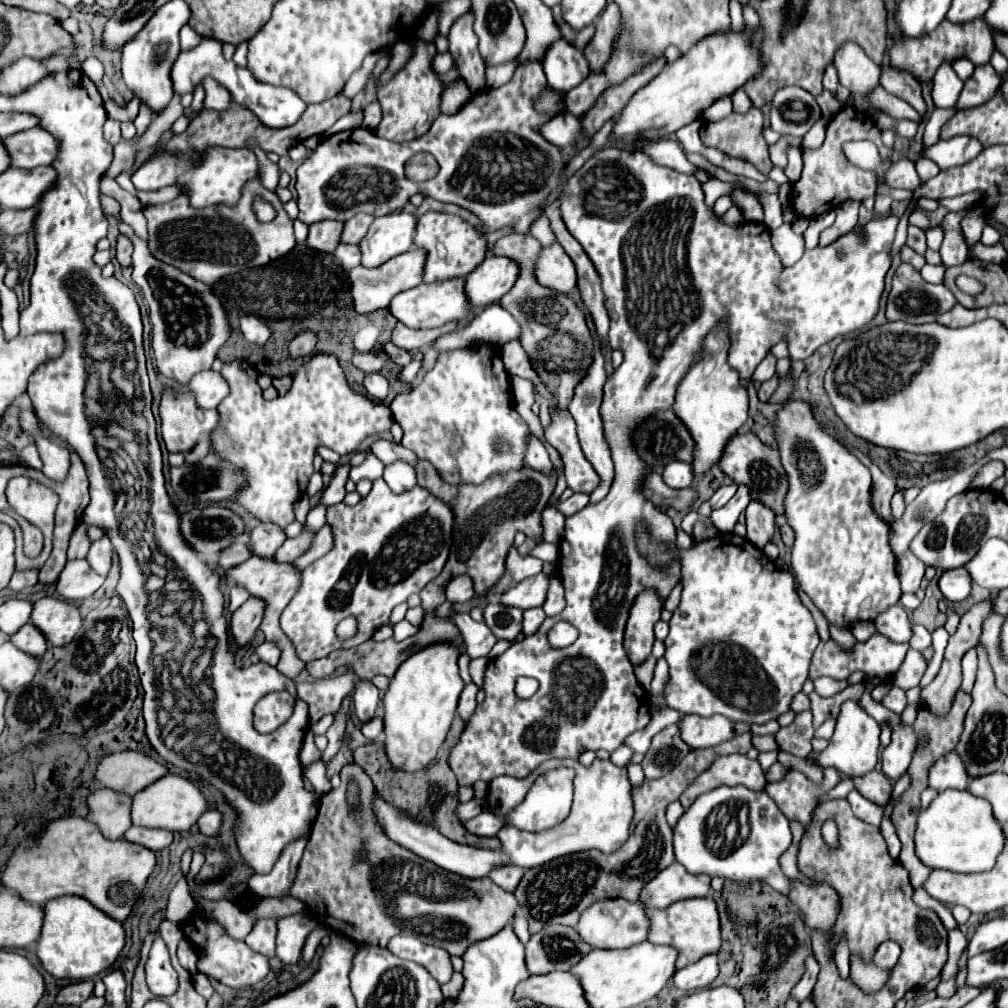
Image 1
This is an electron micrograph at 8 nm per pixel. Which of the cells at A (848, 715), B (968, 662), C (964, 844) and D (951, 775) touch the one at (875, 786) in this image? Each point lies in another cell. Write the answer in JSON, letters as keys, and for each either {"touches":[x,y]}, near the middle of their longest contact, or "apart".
{"A":{"touches":[864,775]},"B":"apart","C":"apart","D":"apart"}

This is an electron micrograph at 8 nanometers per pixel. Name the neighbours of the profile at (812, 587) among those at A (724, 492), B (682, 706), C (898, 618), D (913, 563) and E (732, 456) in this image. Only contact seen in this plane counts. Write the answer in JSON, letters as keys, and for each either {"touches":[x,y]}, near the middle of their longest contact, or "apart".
{"A":"apart","B":{"touches":[794,577]},"C":{"touches":[884,611]},"D":{"touches":[898,575]},"E":{"touches":[787,477]}}

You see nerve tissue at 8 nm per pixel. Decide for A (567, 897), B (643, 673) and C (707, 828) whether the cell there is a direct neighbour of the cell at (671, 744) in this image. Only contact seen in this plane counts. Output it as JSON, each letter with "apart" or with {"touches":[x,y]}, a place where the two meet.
{"A":{"touches":[669,770]},"B":"apart","C":"apart"}

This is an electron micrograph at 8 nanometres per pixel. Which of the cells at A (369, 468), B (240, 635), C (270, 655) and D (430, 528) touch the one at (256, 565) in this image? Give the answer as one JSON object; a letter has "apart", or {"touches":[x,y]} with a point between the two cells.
{"A":"apart","B":{"touches":[265,607]},"C":{"touches":[277,647]},"D":{"touches":[282,629]}}

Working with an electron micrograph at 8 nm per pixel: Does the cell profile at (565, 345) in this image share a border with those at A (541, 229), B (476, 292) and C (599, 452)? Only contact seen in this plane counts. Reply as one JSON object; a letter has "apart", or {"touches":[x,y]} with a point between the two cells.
{"A":{"touches":[536,239]},"B":{"touches":[519,272]},"C":{"touches":[582,381]}}

